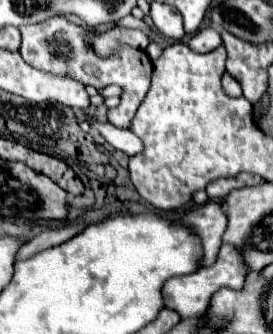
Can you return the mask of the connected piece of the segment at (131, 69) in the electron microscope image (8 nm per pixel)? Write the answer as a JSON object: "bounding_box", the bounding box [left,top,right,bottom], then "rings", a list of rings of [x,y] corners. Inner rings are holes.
{"bounding_box":[21,17,153,129],"rings":[[[49,17],[41,23],[35,23],[31,27],[23,27],[23,45],[21,45],[21,55],[23,59],[45,71],[53,73],[63,73],[73,79],[79,79],[83,85],[93,85],[97,89],[105,85],[119,85],[123,89],[121,93],[121,102],[118,110],[108,110],[107,118],[109,123],[129,129],[131,119],[145,99],[149,85],[151,85],[151,73],[153,73],[153,63],[147,57],[145,51],[135,51],[135,49],[123,49],[117,55],[111,55],[109,59],[99,59],[91,47],[89,47],[89,33],[87,29],[67,21],[65,17]],[[69,49],[69,51],[67,51]]]}

